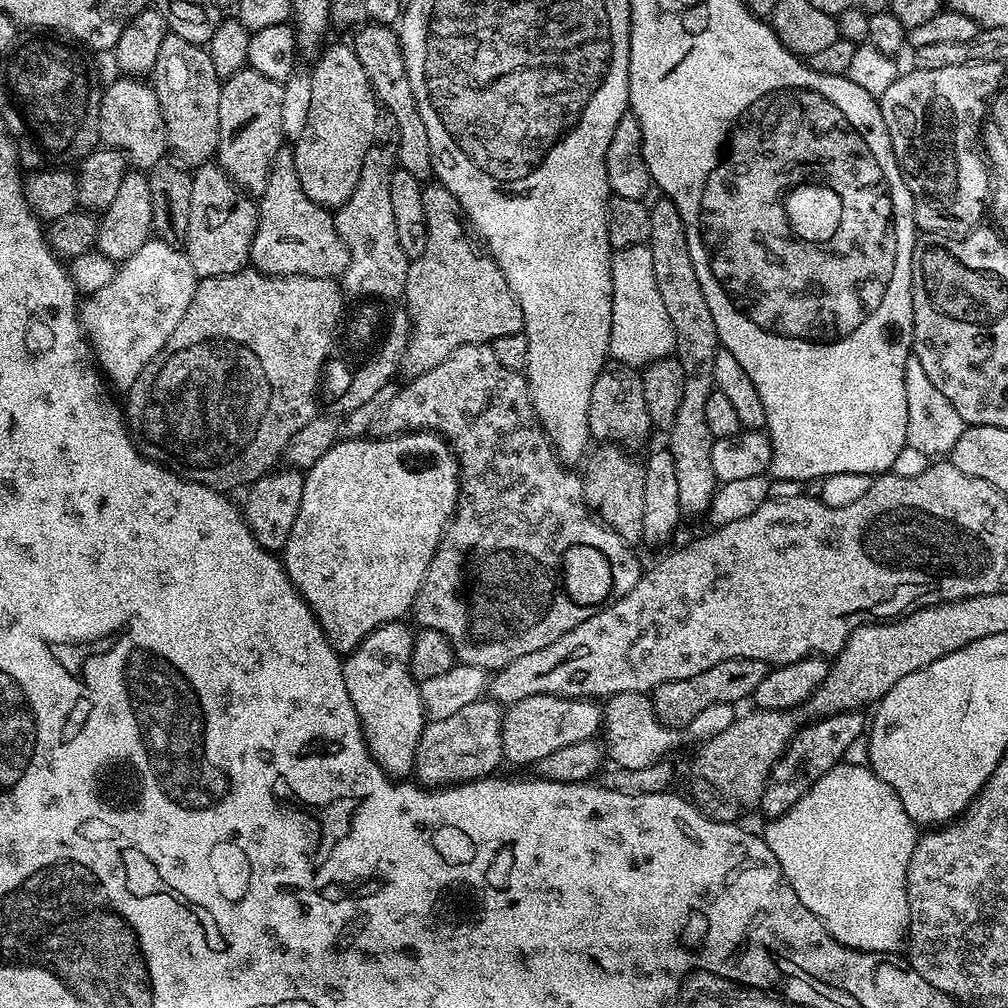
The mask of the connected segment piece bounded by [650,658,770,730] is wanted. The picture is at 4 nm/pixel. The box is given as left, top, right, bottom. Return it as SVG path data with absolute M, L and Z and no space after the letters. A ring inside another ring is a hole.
M730 658L726 662L718 662L718 666L710 666L710 670L702 670L702 674L694 674L689 680L675 680L658 686L650 693L652 708L657 718L668 728L687 729L688 724L706 710L706 706L715 704L739 705L739 700L747 701L758 690L758 686L768 677L770 666L765 660L758 658Z

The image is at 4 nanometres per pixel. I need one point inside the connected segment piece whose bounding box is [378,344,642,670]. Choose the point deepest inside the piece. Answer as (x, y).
(500, 585)

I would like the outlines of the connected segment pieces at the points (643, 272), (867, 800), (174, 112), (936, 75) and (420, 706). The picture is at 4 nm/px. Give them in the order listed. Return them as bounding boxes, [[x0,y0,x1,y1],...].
[[608,244,675,370],[762,764,918,954],[150,34,222,166],[878,62,1005,232],[342,622,426,778]]

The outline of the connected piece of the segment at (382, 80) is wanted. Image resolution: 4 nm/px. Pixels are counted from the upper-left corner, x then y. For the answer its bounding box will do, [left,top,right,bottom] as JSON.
[350,23,433,182]

